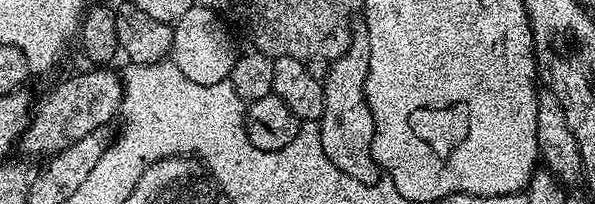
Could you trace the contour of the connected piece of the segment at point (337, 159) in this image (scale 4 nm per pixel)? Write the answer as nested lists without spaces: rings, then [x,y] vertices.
[[[363,21],[353,22],[352,40],[346,53],[331,60],[329,67],[332,68],[322,75],[324,108],[318,121],[322,149],[332,164],[346,173],[346,177],[354,177],[354,181],[362,181],[366,185],[379,183],[382,172],[372,156],[374,117],[370,113],[364,92],[366,77],[370,73],[370,37],[368,26]]]

